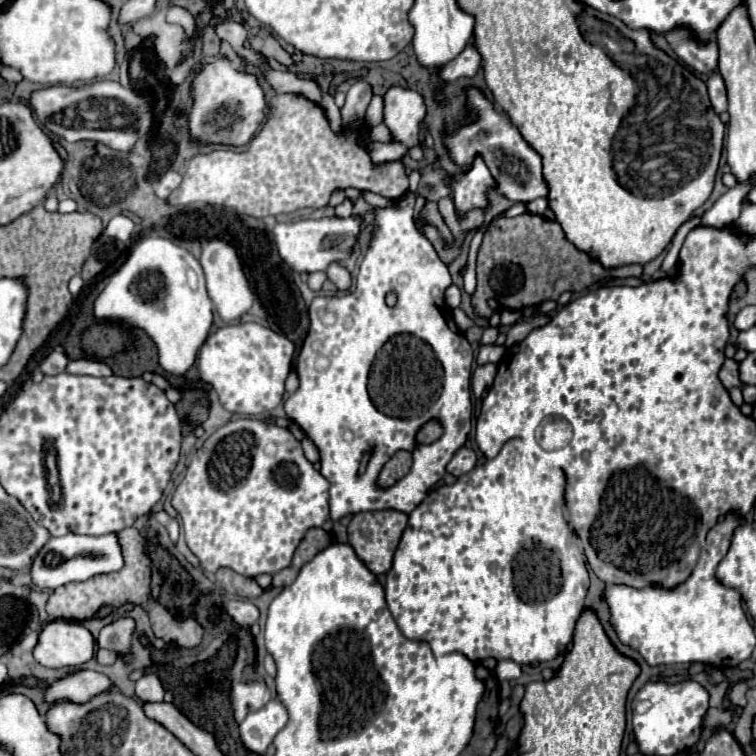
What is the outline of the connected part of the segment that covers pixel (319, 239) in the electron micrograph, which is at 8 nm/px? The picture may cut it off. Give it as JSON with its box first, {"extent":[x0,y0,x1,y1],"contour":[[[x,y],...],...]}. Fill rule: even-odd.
{"extent":[273,217,361,273],"contour":[[[323,217],[323,219],[305,219],[297,223],[277,223],[273,227],[273,241],[279,257],[295,271],[295,273],[315,273],[325,271],[329,263],[341,261],[349,257],[351,249],[357,243],[361,221],[357,217],[339,219],[339,217]]]}

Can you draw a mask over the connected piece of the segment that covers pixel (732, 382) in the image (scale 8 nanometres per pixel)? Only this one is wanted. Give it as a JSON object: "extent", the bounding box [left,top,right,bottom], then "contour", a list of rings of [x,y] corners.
{"extent":[719,359,741,389],"contour":[[[725,359],[725,361],[723,361],[723,367],[721,367],[721,371],[719,371],[719,379],[721,379],[721,383],[723,383],[725,389],[741,387],[739,367],[733,367],[733,361],[731,361],[731,359]]]}

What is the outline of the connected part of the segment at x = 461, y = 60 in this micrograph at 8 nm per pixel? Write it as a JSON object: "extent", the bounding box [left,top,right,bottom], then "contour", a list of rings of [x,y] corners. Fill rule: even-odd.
{"extent":[443,45,481,81],"contour":[[[467,45],[465,51],[443,69],[443,79],[445,81],[455,81],[459,77],[475,77],[481,65],[481,55],[473,45]]]}

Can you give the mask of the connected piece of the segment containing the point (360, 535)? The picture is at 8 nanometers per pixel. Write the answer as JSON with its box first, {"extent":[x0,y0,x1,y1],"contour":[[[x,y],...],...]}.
{"extent":[347,511,407,573],"contour":[[[373,511],[373,513],[357,513],[353,515],[347,535],[349,535],[349,545],[357,553],[357,557],[365,563],[365,567],[375,573],[387,573],[393,563],[393,553],[397,549],[397,543],[401,539],[401,533],[407,525],[407,515],[401,511]]]}

